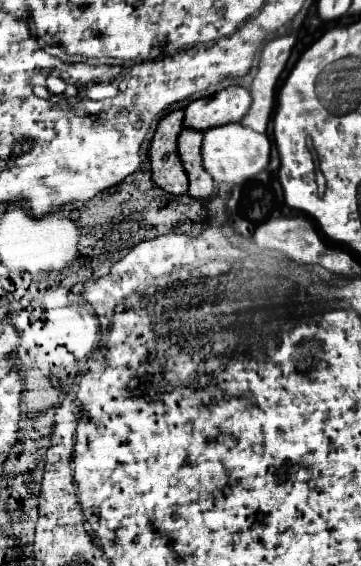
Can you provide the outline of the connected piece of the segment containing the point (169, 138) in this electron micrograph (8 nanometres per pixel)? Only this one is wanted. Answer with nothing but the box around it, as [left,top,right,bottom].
[148,110,188,194]

